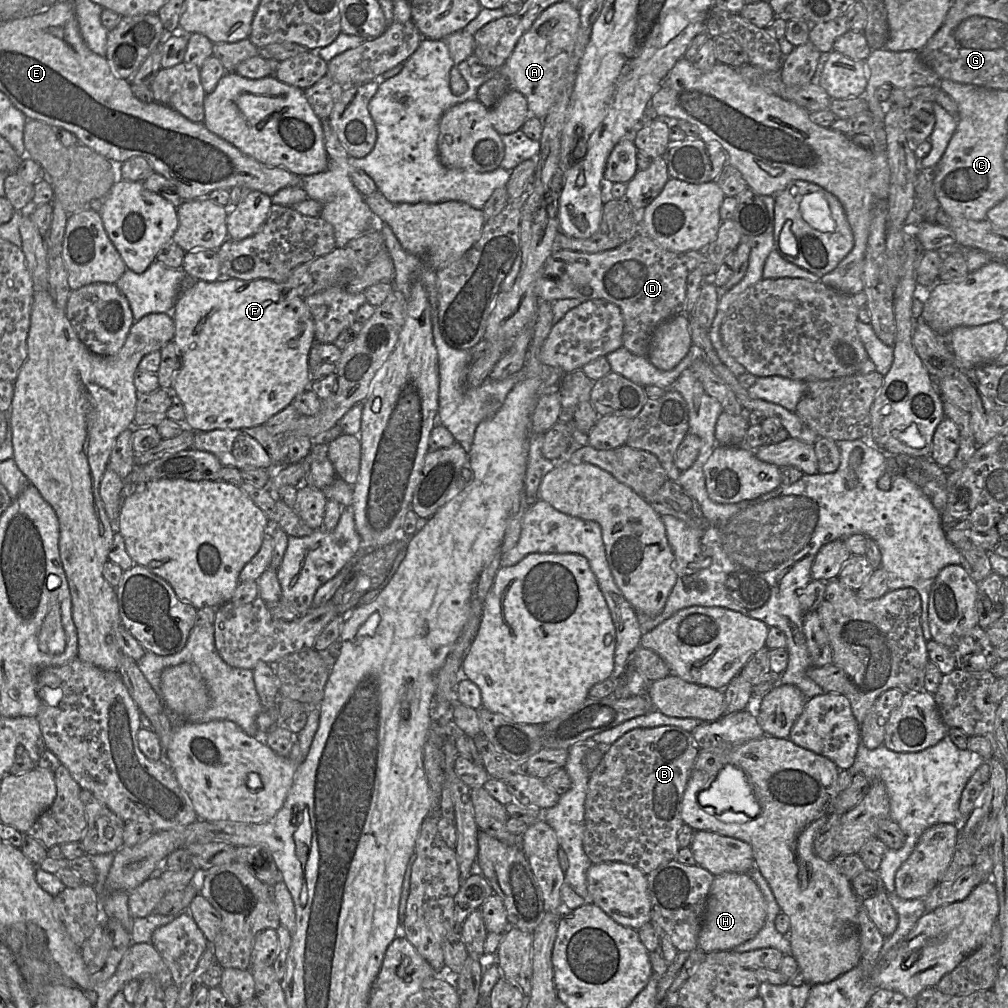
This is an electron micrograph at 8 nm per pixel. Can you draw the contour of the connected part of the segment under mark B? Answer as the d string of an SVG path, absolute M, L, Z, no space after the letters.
M663 725L651 728L635 728L622 735L611 746L605 748L605 753L600 764L590 774L588 792L585 800L585 832L583 847L592 864L622 862L633 865L648 875L652 871L656 870L659 866L675 860L676 855L680 850L677 836L680 828L684 824L681 818L682 798L698 752L699 749L692 734L672 725Z

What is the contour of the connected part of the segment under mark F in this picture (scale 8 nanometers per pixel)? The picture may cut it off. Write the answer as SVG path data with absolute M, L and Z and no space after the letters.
M223 275L215 282L193 281L182 291L171 314L175 327L173 342L180 350L181 360L181 368L175 376L172 393L177 395L184 405L184 426L194 432L216 429L242 429L264 425L272 416L291 404L299 393L309 388L311 380L308 357L315 342L314 322L304 299L297 296L285 298L280 283L269 279L241 280Z

